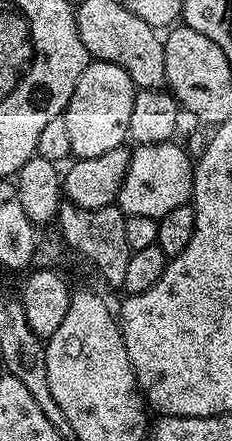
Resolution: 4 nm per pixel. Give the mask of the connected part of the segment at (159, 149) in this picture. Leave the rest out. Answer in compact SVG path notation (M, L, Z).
M172 141L170 143L144 143L142 145L136 146L134 150L131 151L131 160L129 161L129 173L125 173L125 181L121 185L119 190L119 197L117 200L117 205L123 210L123 214L136 215L137 217L153 217L154 219L160 219L165 217L165 213L170 213L172 209L177 209L177 205L185 205L191 199L191 190L195 184L195 165L192 156L189 154L188 148L181 145L178 147L178 142Z

